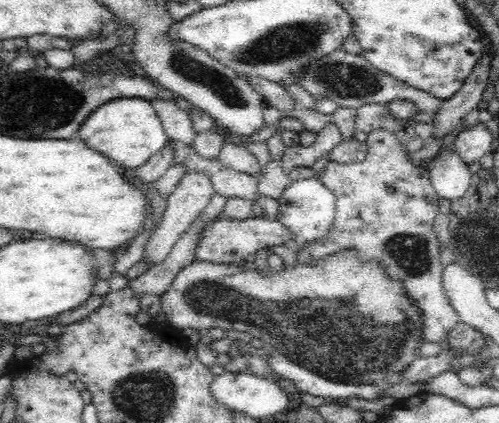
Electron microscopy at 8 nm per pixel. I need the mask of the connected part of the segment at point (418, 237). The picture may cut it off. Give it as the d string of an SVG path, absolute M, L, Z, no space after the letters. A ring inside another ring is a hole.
M377 129L366 138L366 155L362 161L341 164L329 161L320 181L336 198L332 229L323 240L300 242L296 252L300 264L317 264L323 257L339 251L357 249L364 260L378 260L382 268L393 268L409 280L412 300L424 316L425 342L441 343L460 322L443 289L443 265L434 227L439 212L439 196L430 181L430 173L413 165L401 139L385 129ZM393 188L392 193L387 189Z

